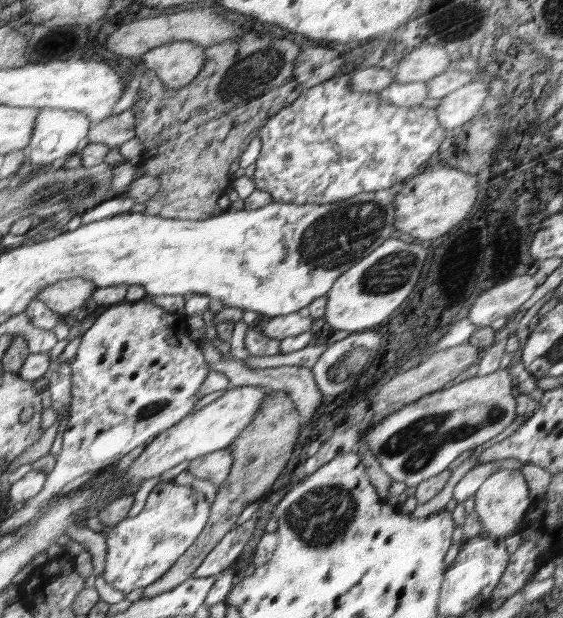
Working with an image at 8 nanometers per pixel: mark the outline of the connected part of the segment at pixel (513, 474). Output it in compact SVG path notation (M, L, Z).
M514 469L496 470L490 474L474 494L474 510L478 515L480 524L486 532L486 536L504 540L511 536L519 528L519 524L532 507L529 497L529 488L524 475Z

